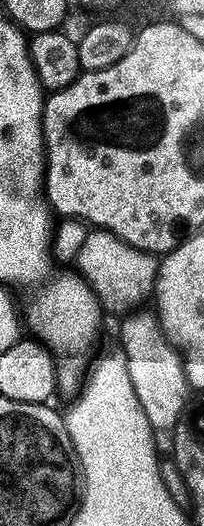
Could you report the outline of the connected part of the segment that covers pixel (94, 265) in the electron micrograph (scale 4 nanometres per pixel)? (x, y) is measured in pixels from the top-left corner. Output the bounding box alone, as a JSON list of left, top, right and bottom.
[75,229,158,313]

